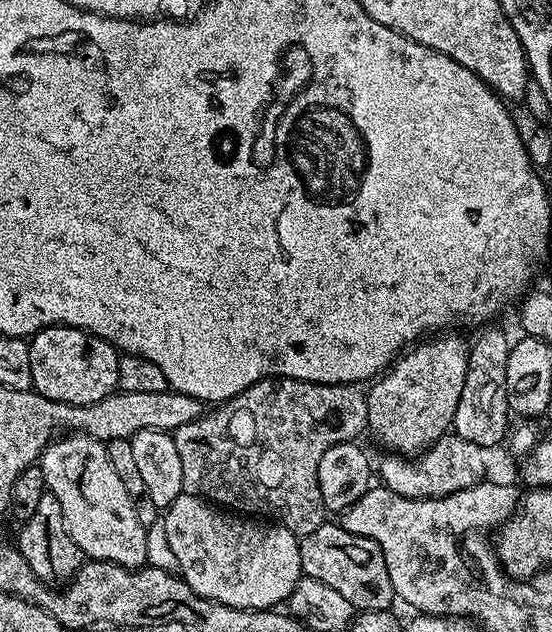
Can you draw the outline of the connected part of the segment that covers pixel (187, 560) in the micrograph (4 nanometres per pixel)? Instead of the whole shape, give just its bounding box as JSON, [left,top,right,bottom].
[163,492,303,609]

